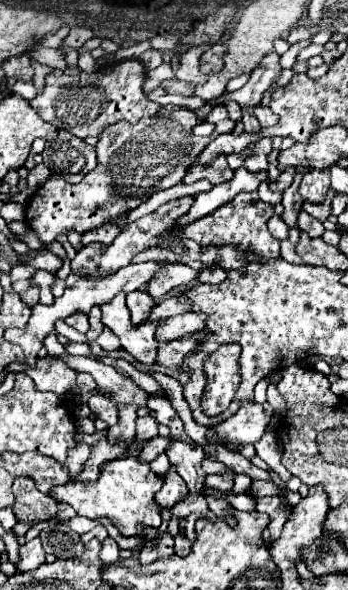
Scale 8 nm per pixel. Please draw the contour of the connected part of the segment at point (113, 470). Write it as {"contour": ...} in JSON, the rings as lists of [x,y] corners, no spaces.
{"contour":[[[125,455],[121,459],[109,461],[101,467],[101,477],[97,481],[73,481],[49,491],[57,503],[69,503],[77,515],[87,519],[111,521],[119,535],[133,537],[139,535],[139,527],[159,527],[161,515],[155,507],[155,493],[161,489],[161,481],[149,471],[147,463],[141,463],[135,455]]]}

